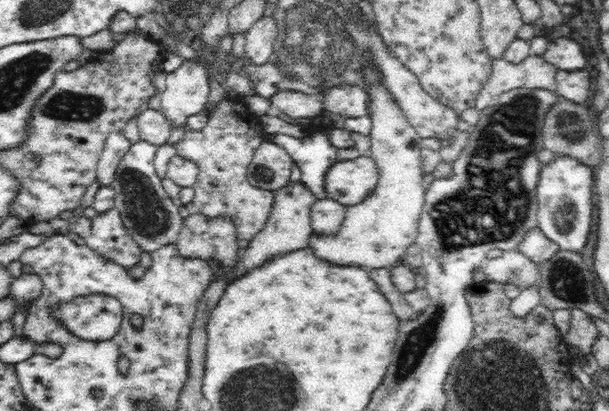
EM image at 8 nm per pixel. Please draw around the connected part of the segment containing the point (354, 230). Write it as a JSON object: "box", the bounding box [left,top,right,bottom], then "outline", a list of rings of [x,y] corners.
{"box":[308,65,425,270],"outline":[[[364,65],[361,74],[363,87],[370,99],[368,112],[372,121],[368,154],[378,167],[379,179],[376,188],[362,202],[347,207],[340,228],[333,235],[313,232],[309,236],[308,246],[324,262],[336,266],[360,266],[369,270],[389,268],[404,257],[412,243],[416,243],[425,190],[422,186],[421,138],[388,89],[378,81],[378,71],[372,65]]]}

